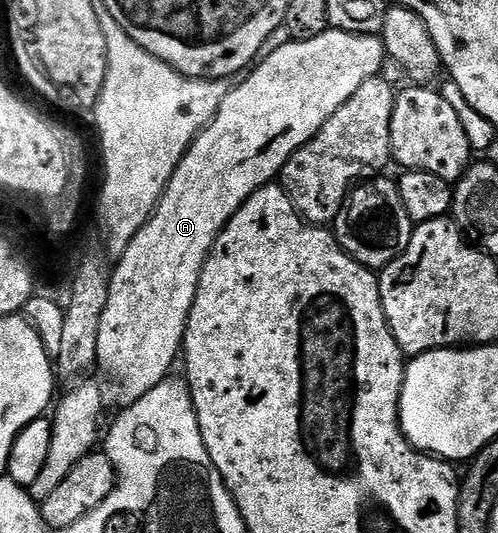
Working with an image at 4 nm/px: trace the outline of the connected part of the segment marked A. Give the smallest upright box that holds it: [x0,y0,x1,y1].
[96,27,385,406]

